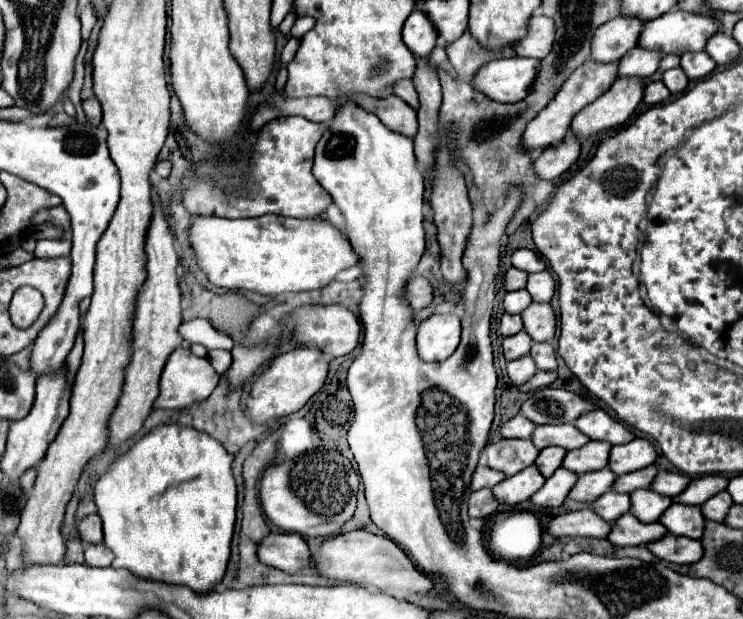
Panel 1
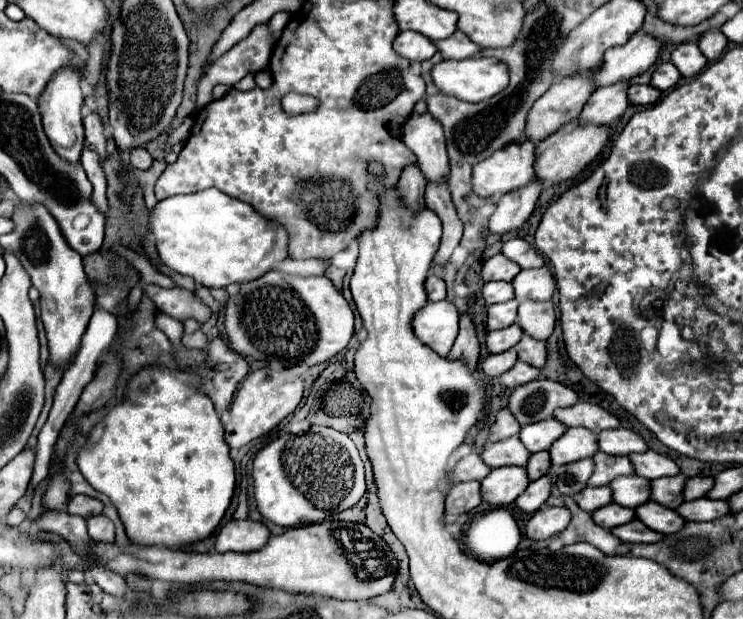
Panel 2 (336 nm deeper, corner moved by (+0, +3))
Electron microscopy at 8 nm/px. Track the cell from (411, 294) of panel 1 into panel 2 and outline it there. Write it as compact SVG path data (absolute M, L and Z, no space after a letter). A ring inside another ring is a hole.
M431 274L431 276L425 280L425 290L427 290L431 302L445 300L445 282L443 282L441 278L437 278L437 276Z

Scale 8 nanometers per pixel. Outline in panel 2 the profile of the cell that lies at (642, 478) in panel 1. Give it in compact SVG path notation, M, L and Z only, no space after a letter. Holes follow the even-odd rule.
M597 452L593 460L595 460L595 472L587 482L589 486L605 486L605 484L611 484L611 480L615 480L617 476L635 474L633 464L627 456L619 458L619 456L609 456L605 452Z

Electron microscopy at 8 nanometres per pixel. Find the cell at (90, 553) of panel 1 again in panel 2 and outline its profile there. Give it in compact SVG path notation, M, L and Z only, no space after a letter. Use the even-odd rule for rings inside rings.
M91 516L87 520L87 528L89 528L89 536L95 542L109 544L115 540L115 526L107 516Z

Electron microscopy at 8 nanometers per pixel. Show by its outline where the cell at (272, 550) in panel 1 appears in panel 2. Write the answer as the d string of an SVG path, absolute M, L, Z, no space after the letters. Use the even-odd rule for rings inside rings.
M229 520L215 538L217 552L255 552L269 540L269 530L253 520Z

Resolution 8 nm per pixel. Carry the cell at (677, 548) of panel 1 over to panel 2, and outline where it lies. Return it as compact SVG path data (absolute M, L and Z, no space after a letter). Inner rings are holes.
M633 520L629 524L617 526L611 532L615 532L615 536L619 536L619 540L623 542L639 542L639 544L655 544L659 540L663 540L663 534L649 530L643 522Z

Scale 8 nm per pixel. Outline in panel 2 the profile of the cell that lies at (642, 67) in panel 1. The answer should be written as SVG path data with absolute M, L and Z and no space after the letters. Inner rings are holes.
M619 80L619 82L611 84L611 86L597 88L589 96L587 104L583 106L583 112L581 112L579 120L583 124L587 124L587 122L595 122L595 124L611 124L611 122L615 122L619 116L623 116L623 112L629 106L627 88L629 88L627 80Z

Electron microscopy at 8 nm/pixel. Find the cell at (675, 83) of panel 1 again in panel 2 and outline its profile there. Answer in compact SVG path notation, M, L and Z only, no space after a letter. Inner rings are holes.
M663 62L663 64L657 66L657 70L655 70L653 78L651 78L651 84L655 88L659 88L661 92L667 92L679 82L679 78L681 78L679 70L671 62Z

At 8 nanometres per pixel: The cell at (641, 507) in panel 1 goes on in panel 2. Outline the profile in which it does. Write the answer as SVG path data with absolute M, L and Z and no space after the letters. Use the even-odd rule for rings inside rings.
M637 474L615 478L611 490L613 490L613 500L625 508L637 508L651 500L651 482Z

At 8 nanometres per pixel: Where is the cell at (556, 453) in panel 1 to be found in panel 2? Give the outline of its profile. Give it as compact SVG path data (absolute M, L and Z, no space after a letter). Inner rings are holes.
M537 452L537 454L531 454L529 462L527 462L527 474L529 474L529 480L537 480L541 476L547 474L547 470L551 468L551 458L549 458L549 452Z

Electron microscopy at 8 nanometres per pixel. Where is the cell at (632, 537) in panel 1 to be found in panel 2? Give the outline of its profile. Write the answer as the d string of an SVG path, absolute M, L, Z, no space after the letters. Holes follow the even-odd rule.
M611 502L611 506L599 508L599 512L593 512L593 520L595 520L595 524L611 530L611 528L615 528L619 524L627 524L627 522L635 520L635 510L623 508L619 504Z

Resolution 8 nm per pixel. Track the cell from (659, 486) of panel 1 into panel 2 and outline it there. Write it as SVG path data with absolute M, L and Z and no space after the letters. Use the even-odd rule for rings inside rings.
M653 450L643 452L643 454L631 454L629 458L633 462L635 474L639 474L639 476L643 476L647 480L679 474L679 466L671 458L661 456L657 452L653 452Z

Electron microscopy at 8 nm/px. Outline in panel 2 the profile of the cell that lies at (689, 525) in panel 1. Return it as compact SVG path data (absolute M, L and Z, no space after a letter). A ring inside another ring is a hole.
M655 502L641 504L635 510L635 514L647 528L651 528L659 534L675 534L685 526L685 518L679 512L665 508L661 504L655 504Z

